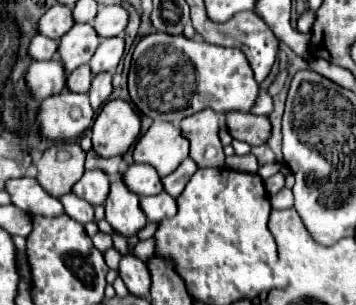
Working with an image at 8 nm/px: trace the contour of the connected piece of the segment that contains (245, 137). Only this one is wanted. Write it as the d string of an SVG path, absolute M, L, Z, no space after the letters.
M226 112L226 126L234 140L242 140L250 146L266 144L270 136L270 120L250 112Z

